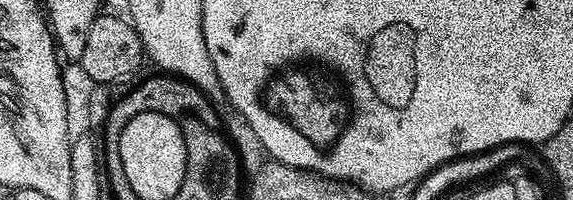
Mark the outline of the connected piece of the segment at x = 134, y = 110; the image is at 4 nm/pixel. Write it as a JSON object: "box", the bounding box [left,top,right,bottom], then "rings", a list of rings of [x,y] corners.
{"box":[101,75,220,184],"rings":[[[157,75],[159,77],[147,77],[140,85],[135,85],[123,98],[116,100],[108,111],[105,126],[101,130],[101,136],[107,140],[107,154],[102,154],[101,161],[105,166],[105,181],[110,184],[115,177],[123,177],[125,167],[121,167],[121,155],[119,154],[119,140],[121,131],[125,131],[125,123],[129,119],[137,119],[137,115],[156,113],[157,115],[169,115],[176,119],[196,117],[205,127],[216,127],[220,124],[219,113],[214,109],[212,98],[208,97],[203,90],[198,89],[190,81],[174,75]]]}

